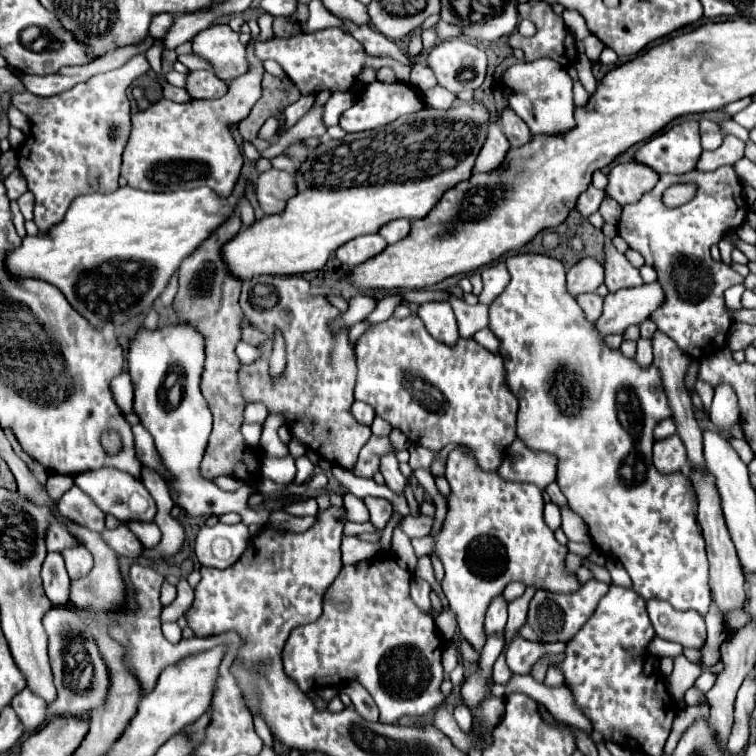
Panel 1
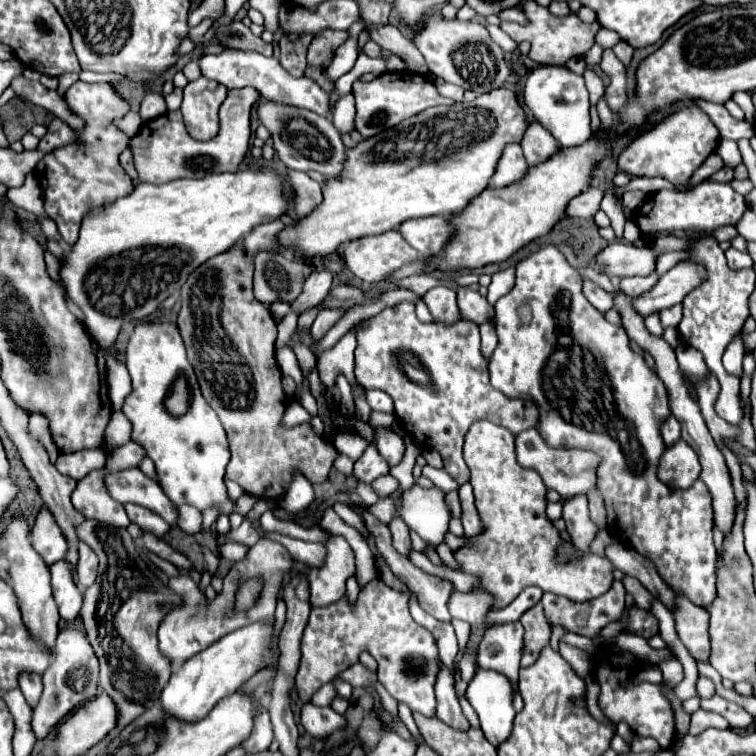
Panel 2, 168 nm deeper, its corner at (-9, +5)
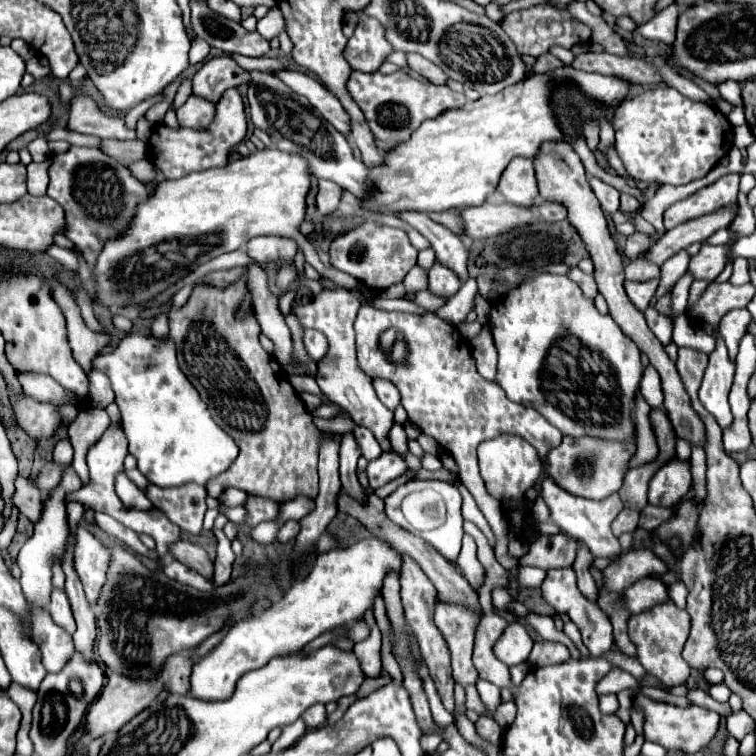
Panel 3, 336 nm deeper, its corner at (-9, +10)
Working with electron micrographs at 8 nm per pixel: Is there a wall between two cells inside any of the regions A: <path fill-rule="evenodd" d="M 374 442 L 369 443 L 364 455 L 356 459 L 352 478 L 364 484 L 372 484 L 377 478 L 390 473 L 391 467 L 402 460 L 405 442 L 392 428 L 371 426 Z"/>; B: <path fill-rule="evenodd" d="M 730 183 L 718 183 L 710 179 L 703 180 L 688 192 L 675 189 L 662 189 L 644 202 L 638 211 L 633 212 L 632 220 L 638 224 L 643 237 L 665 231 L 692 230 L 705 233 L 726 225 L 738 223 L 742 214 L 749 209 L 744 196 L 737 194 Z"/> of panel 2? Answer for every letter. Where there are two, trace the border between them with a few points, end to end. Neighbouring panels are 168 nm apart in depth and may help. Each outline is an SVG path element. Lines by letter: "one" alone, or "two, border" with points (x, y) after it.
A: two, border (374, 443), (377, 451), (391, 466)
B: one

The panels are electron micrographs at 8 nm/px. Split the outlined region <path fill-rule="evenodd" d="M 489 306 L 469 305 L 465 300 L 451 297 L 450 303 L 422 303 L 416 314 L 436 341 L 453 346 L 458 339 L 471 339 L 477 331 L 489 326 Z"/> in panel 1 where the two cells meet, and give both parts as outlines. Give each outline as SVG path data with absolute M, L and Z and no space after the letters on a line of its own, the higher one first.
M450 298L460 338L471 339L477 331L489 326L489 306L490 304L483 303L469 305L465 300Z
M448 302L422 303L416 313L436 341L453 346L460 339L453 308Z

